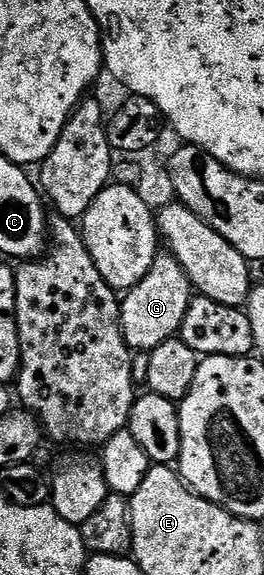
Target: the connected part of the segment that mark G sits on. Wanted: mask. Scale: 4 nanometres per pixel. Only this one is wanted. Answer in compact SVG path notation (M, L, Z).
M159 253L148 276L125 291L121 299L122 331L131 351L149 352L164 344L164 340L175 337L184 324L184 312L188 312L191 297L192 287L182 265L174 259L173 254Z

